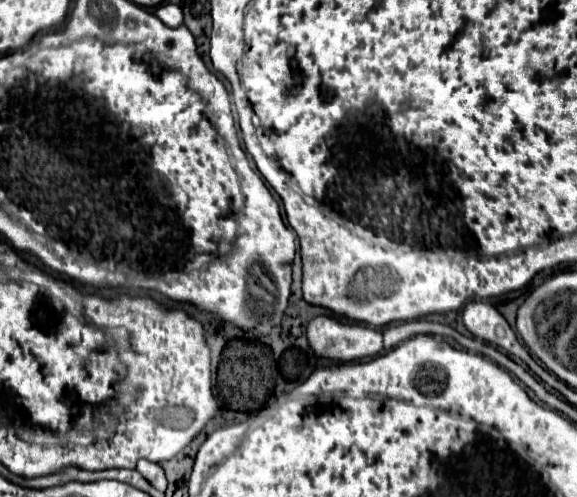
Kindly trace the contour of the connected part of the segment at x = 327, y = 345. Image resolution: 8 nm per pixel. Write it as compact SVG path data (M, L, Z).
M318 316L308 324L306 338L310 342L310 350L318 358L326 358L332 362L354 362L360 358L372 358L382 352L382 334L376 328L340 322L330 316Z

